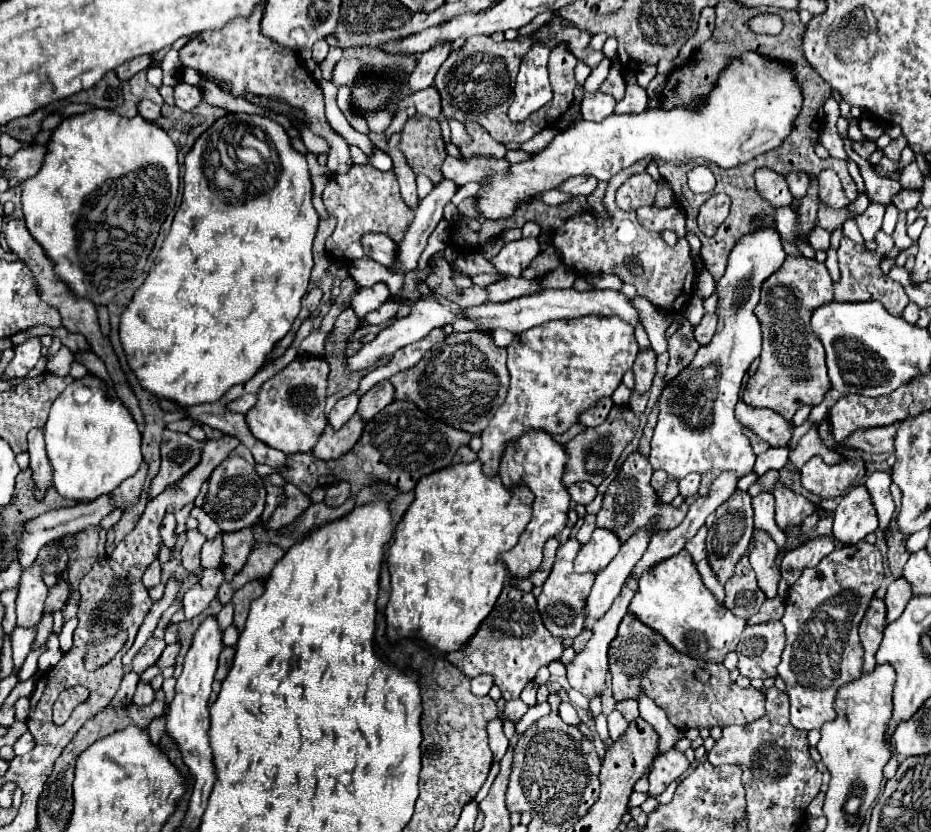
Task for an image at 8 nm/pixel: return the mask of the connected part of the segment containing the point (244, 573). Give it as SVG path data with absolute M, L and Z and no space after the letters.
M260 545L258 549L252 549L252 553L248 555L246 565L242 567L240 573L236 573L230 581L224 581L220 585L218 597L222 601L222 605L226 605L234 591L238 591L242 585L246 585L248 581L254 579L266 579L272 571L272 567L276 565L276 561L284 555L284 551L278 545Z

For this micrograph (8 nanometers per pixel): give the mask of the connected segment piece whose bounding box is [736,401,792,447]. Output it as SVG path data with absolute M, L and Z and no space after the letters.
M740 401L736 405L736 417L744 427L754 429L772 447L786 447L792 437L792 429L786 427L786 419L772 409L752 407Z

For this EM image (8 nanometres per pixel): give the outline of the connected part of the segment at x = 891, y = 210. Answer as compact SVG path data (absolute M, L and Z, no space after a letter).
M888 205L886 207L886 213L884 213L884 223L882 223L882 229L890 235L896 227L896 219L898 219L898 209L894 205Z

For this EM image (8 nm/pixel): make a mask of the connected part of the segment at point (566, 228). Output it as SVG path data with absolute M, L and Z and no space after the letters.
M640 161L630 171L620 171L608 181L606 195L602 199L608 217L594 215L590 211L582 211L578 215L568 217L552 235L552 245L560 253L562 263L580 273L580 275L596 275L596 273L614 273L622 279L622 283L632 283L638 289L638 295L650 299L658 309L678 313L684 303L692 297L694 289L694 261L690 257L690 245L668 247L660 235L648 233L636 215L626 215L618 211L614 203L614 193L630 173L638 173L646 169L648 163Z

